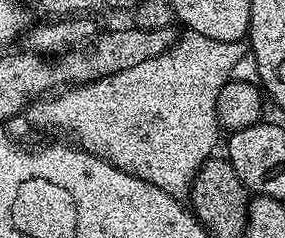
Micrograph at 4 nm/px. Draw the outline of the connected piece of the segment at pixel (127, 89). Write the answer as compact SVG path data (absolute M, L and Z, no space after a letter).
M186 32L170 49L152 60L144 60L144 64L136 64L136 68L124 68L124 72L109 74L101 81L70 84L62 88L67 90L59 89L49 96L35 97L26 107L24 118L34 126L55 126L71 134L78 138L74 140L81 149L97 158L105 158L124 172L140 180L148 180L148 184L156 184L156 188L168 192L173 198L181 199L189 195L196 172L215 153L214 145L220 135L216 96L220 96L220 88L231 81L233 74L230 73L247 54L245 41L225 42L212 40L203 34Z

